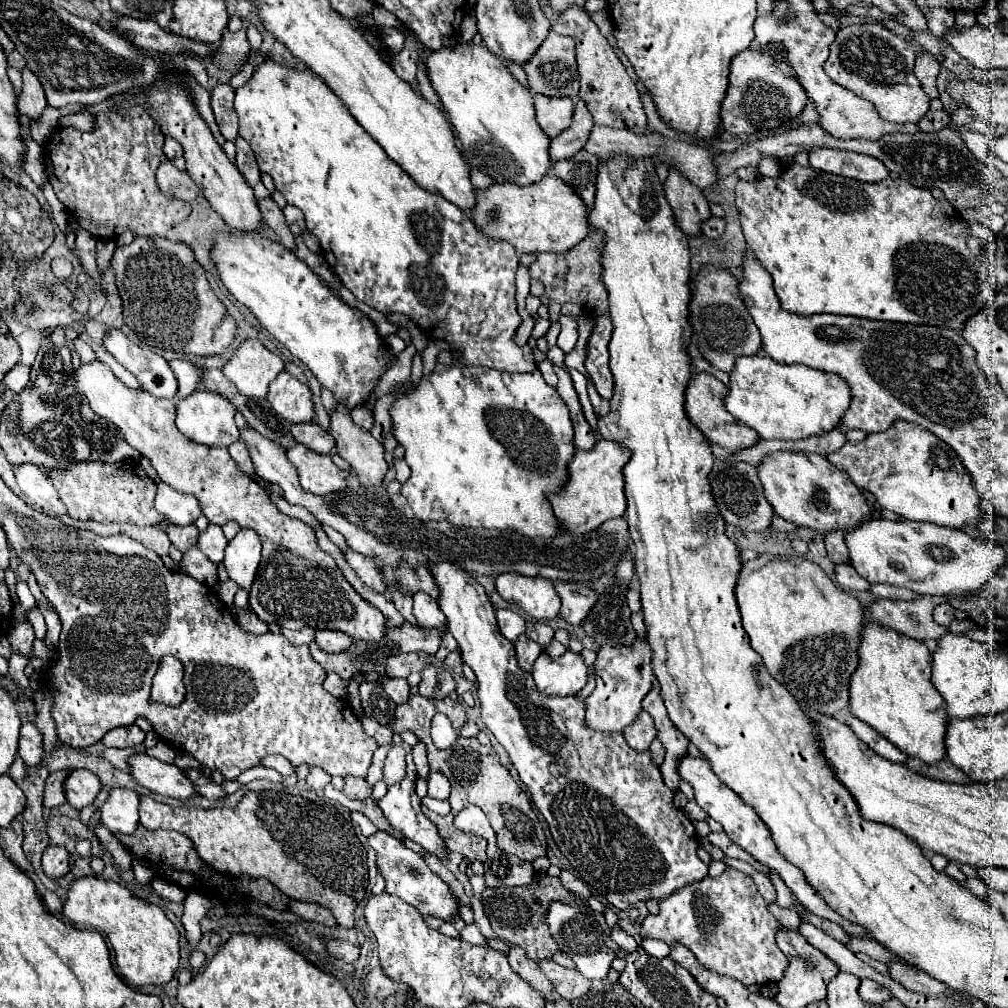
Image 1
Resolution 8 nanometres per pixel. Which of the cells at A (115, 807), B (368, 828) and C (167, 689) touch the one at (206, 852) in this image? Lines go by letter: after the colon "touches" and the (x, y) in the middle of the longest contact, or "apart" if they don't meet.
A: touches (137, 810)
B: touches (351, 818)
C: apart

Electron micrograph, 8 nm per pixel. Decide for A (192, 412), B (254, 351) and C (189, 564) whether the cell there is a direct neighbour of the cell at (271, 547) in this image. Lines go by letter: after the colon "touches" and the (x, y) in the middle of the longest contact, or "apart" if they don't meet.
A: touches (187, 438)
B: apart
C: apart

